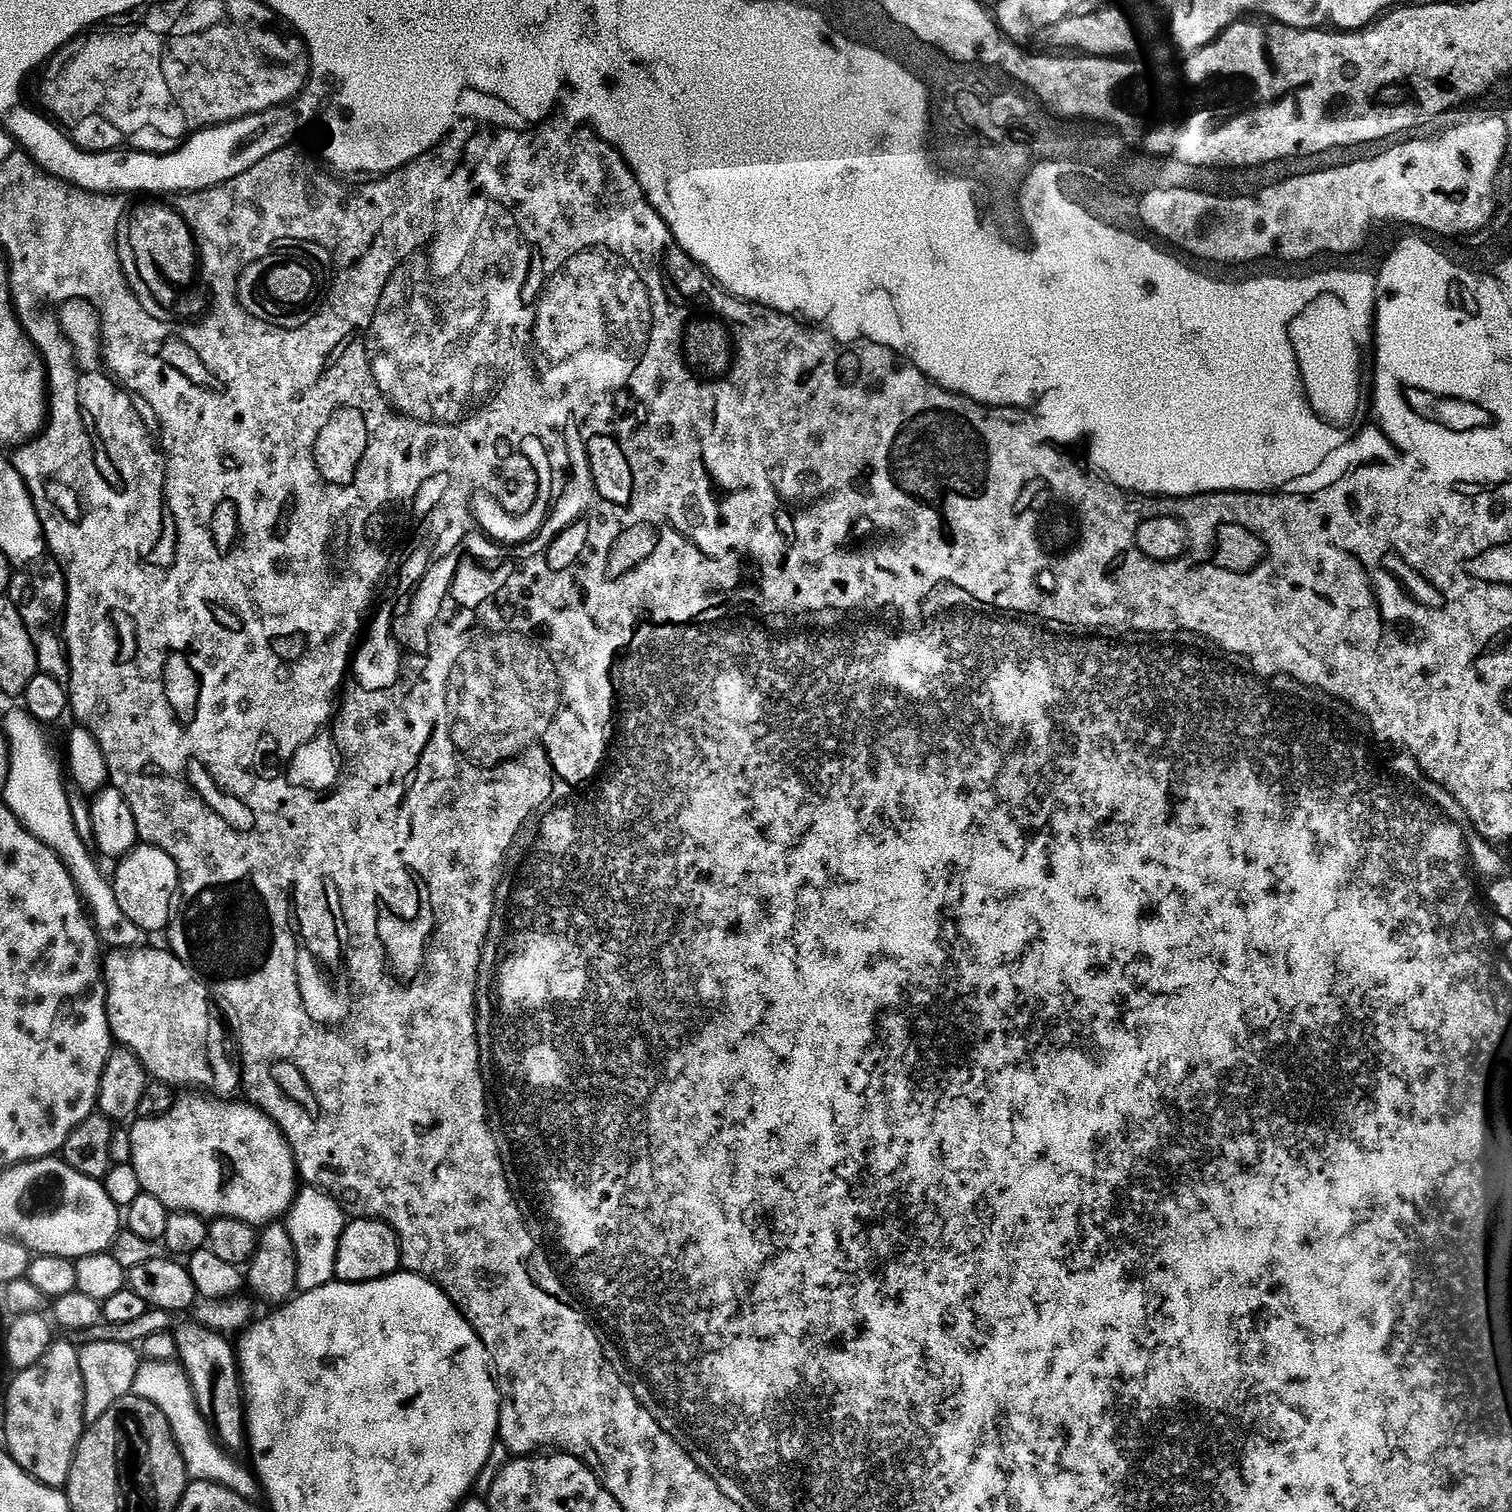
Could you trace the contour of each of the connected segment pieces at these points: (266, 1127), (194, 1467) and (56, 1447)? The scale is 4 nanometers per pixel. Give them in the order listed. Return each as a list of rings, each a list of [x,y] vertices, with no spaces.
[[[188,1094],[192,1096],[184,1096],[175,1101],[173,1103],[172,1108],[169,1112],[166,1113],[165,1116],[149,1116],[147,1118],[140,1118],[135,1121],[131,1125],[130,1131],[132,1134],[132,1162],[131,1166],[138,1174],[138,1182],[140,1183],[141,1189],[145,1192],[149,1192],[150,1194],[154,1194],[154,1198],[158,1198],[158,1202],[162,1202],[171,1210],[172,1212],[193,1212],[194,1214],[198,1214],[199,1216],[203,1216],[205,1218],[215,1218],[218,1216],[225,1216],[226,1218],[238,1218],[242,1222],[246,1222],[247,1224],[254,1224],[257,1226],[267,1226],[273,1222],[279,1221],[281,1218],[287,1217],[289,1213],[289,1208],[292,1207],[292,1204],[296,1200],[296,1195],[298,1193],[298,1173],[296,1170],[296,1160],[292,1157],[292,1148],[288,1145],[288,1140],[285,1139],[283,1135],[280,1133],[280,1128],[274,1123],[272,1119],[270,1119],[267,1114],[261,1112],[259,1108],[256,1107],[255,1104],[251,1102],[243,1102],[244,1104],[232,1104],[236,1102],[229,1102],[224,1098],[213,1098],[208,1094]]]
[[[144,1360],[132,1390],[146,1402],[154,1402],[154,1406],[158,1406],[162,1414],[166,1414],[166,1422],[170,1422],[170,1430],[186,1462],[188,1475],[193,1481],[211,1480],[213,1484],[223,1486],[229,1483],[228,1475],[236,1468],[232,1462],[233,1457],[221,1447],[213,1433],[212,1425],[200,1413],[200,1407],[194,1398],[194,1390],[179,1363]]]
[[[53,1342],[39,1362],[16,1372],[13,1377],[8,1401],[4,1404],[7,1452],[38,1482],[63,1489],[70,1478],[70,1466],[86,1427],[80,1348],[71,1342]]]

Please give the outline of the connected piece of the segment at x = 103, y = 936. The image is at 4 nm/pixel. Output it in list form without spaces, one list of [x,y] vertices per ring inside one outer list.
[[[23,710],[5,714],[2,736],[8,742],[10,778],[2,793],[3,803],[20,819],[26,831],[34,834],[34,838],[38,838],[46,846],[50,846],[50,850],[60,855],[60,861],[68,867],[76,889],[80,891],[80,899],[90,913],[92,927],[96,929],[101,945],[112,950],[139,948],[145,943],[146,934],[138,926],[134,926],[134,922],[130,922],[126,914],[122,914],[122,906],[118,906],[111,879],[107,875],[104,877],[96,865],[97,857],[79,838],[74,818],[71,817],[69,789],[64,786],[66,776],[62,771],[61,761],[59,764],[55,754],[48,749],[44,732],[45,729]]]

